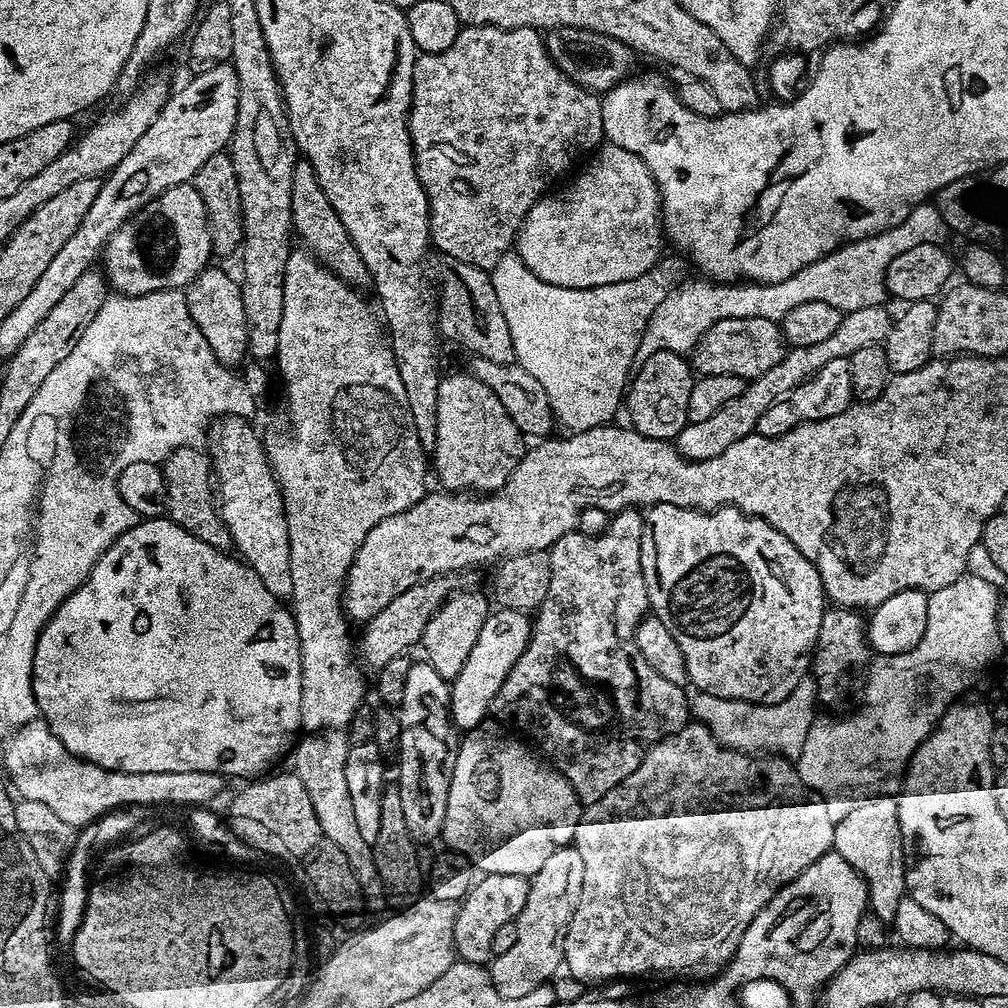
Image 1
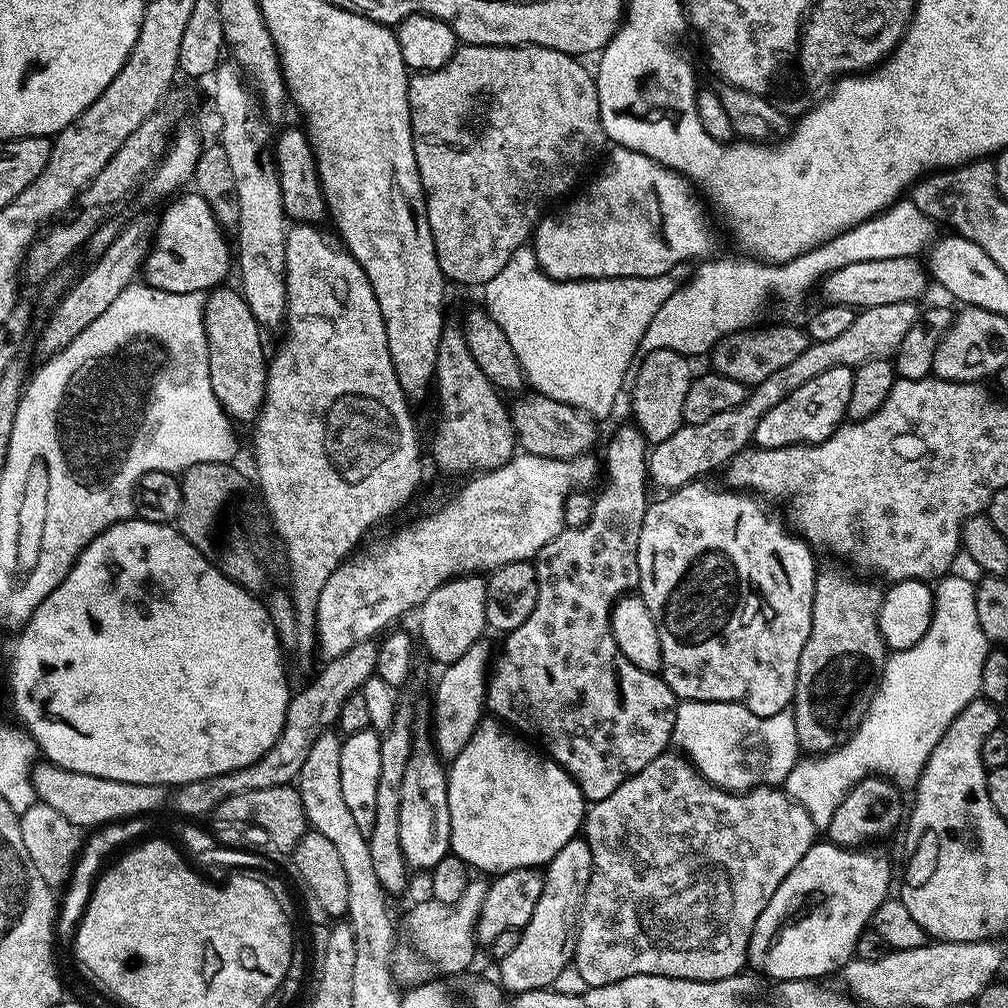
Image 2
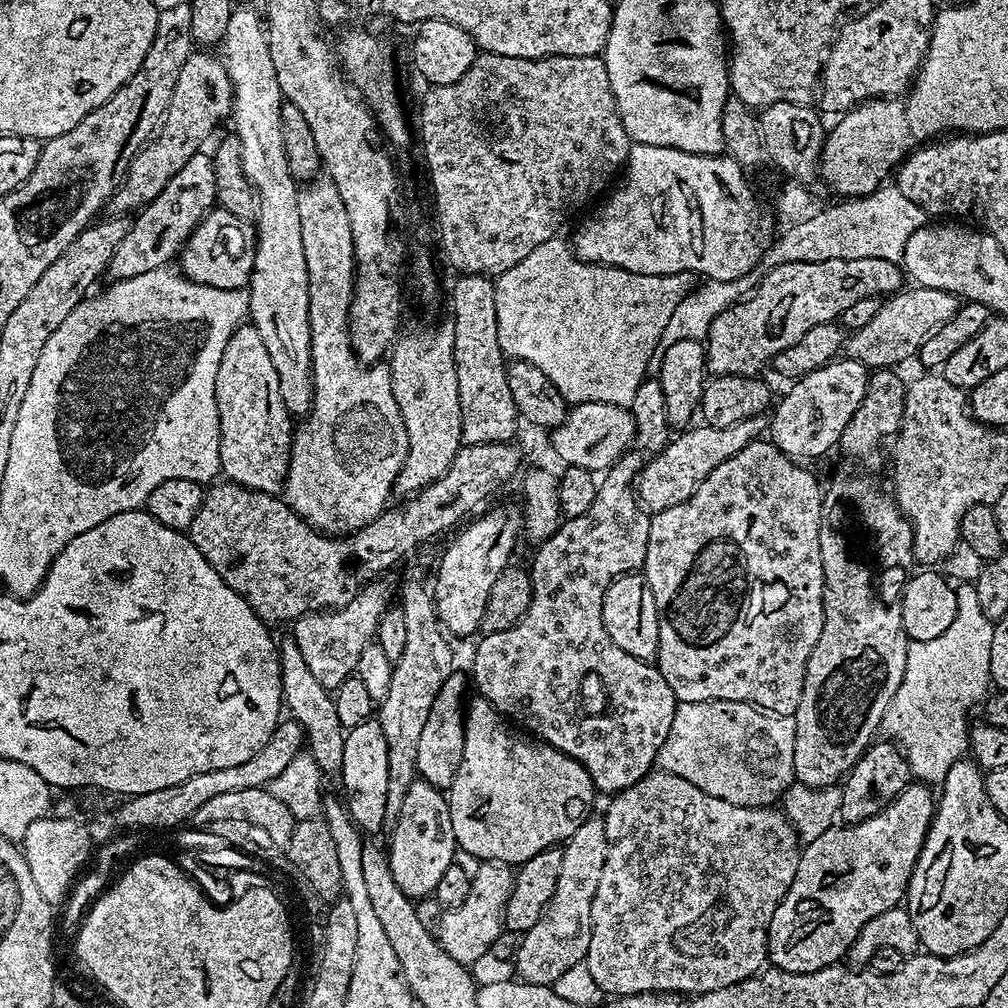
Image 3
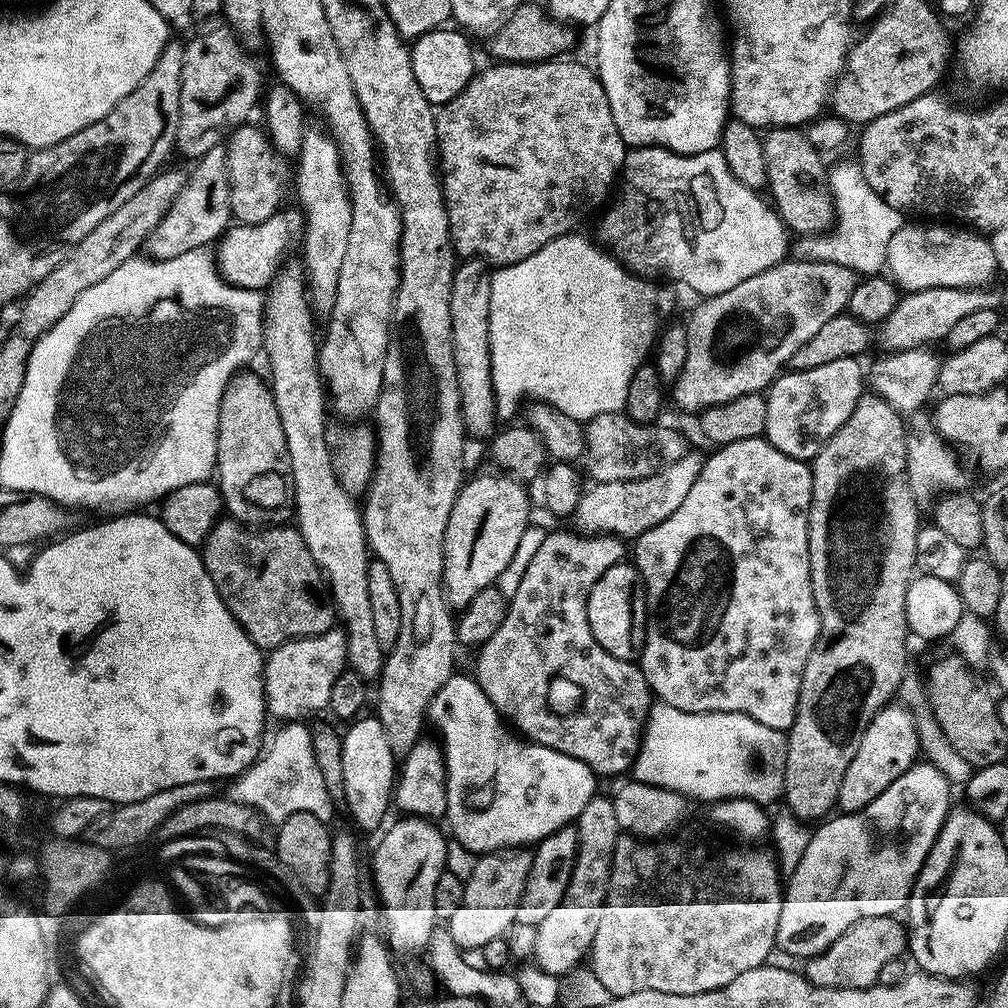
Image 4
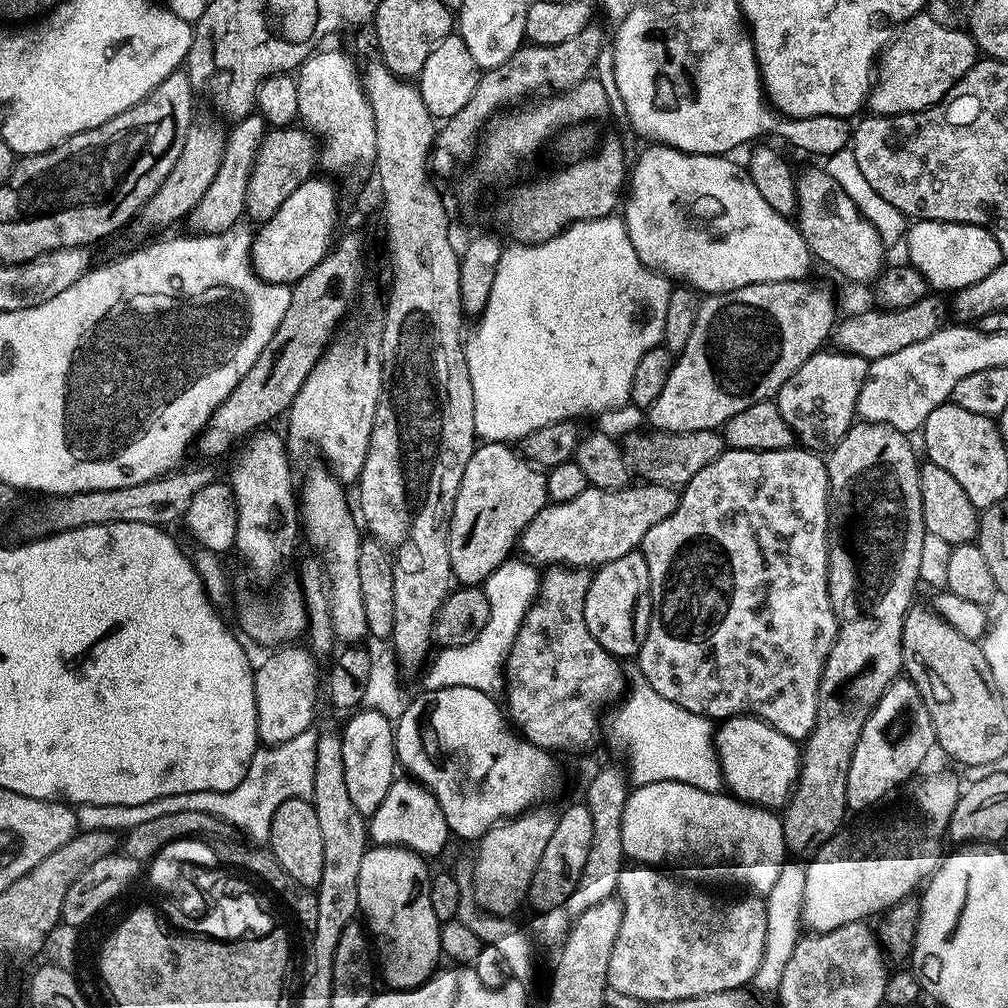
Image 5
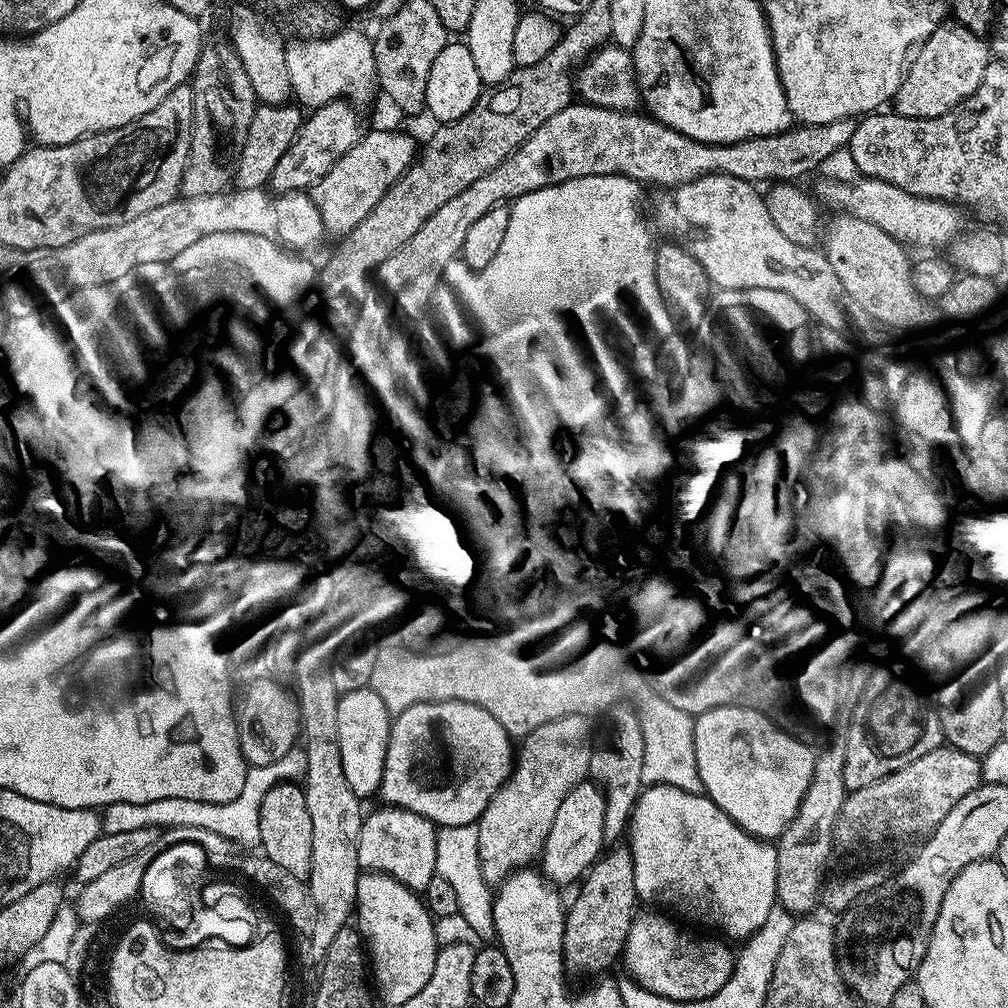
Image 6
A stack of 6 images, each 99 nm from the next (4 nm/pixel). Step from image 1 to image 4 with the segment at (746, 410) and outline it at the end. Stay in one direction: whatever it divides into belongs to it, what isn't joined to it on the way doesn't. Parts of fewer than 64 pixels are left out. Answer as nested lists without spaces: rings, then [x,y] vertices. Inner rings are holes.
[[[996,286],[982,288],[920,288],[909,296],[903,295],[890,310],[890,314],[878,328],[878,344],[885,349],[885,353],[905,352],[911,348],[922,348],[935,345],[935,340],[943,341],[954,330],[954,325],[974,314],[976,310],[987,308],[999,309],[1004,296],[996,289]],[[690,450],[678,458],[678,462],[641,480],[593,483],[578,502],[574,513],[575,527],[584,534],[607,534],[621,538],[640,536],[646,530],[658,526],[658,522],[670,518],[670,514],[682,506],[682,498],[690,494],[690,486],[694,486],[705,459],[705,453]]]

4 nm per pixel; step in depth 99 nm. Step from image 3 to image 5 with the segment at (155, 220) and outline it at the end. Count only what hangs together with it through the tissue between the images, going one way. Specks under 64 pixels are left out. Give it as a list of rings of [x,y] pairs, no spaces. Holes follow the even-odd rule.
[[[259,115],[244,116],[231,125],[232,128],[224,141],[222,166],[218,166],[218,174],[214,178],[214,182],[210,182],[206,194],[202,194],[202,200],[198,202],[198,206],[194,206],[190,215],[186,217],[186,224],[192,227],[189,229],[193,233],[209,236],[235,228],[241,223],[242,217],[245,215],[246,186],[250,182],[250,174],[254,170],[256,149],[260,147],[260,141],[266,135],[264,120]]]

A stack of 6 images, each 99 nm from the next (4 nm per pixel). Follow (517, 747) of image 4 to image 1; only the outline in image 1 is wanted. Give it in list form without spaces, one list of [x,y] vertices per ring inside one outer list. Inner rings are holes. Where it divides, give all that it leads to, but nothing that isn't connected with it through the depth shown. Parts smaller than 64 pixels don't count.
[[[488,718],[478,727],[463,733],[454,762],[450,798],[446,802],[442,840],[448,843],[445,845],[451,851],[466,854],[466,858],[470,858],[481,873],[522,874],[531,878],[535,872],[542,870],[542,865],[550,859],[554,850],[562,850],[572,844],[581,811],[580,799],[574,794],[567,778],[541,759],[523,739],[506,730],[505,725]]]

